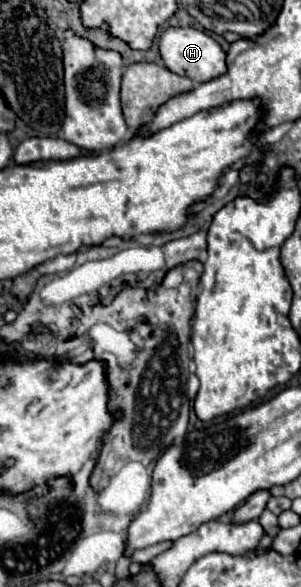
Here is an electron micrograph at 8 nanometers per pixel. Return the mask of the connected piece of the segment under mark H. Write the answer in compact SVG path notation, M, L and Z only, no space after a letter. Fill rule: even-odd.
M167 27L159 35L159 53L169 71L189 77L195 83L211 81L227 71L225 51L221 49L221 45L215 39L211 39L207 33L193 29L193 27L185 27L185 29L183 27Z

